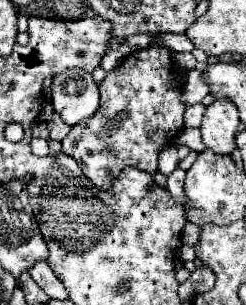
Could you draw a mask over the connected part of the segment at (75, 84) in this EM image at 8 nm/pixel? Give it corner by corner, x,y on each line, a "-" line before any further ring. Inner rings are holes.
67,69
55,75
51,91
53,109
69,127
89,119
99,109
99,87
83,69

